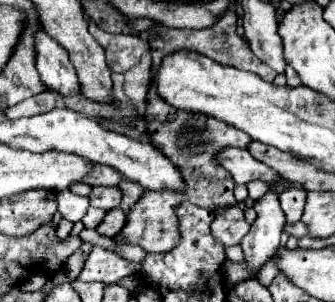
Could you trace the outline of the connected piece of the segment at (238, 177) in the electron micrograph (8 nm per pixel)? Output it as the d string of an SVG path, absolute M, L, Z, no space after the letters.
M226 148L218 154L218 162L232 174L236 184L248 184L250 180L262 180L270 186L282 184L282 176L274 172L270 166L258 162L244 148Z

